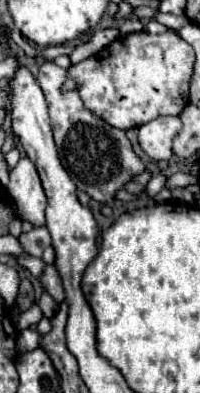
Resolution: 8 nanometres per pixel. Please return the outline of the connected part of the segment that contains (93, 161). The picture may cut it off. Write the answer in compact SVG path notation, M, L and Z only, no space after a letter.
M46 61L38 73L38 85L48 101L48 111L50 111L50 121L60 161L80 191L86 191L92 199L100 203L110 203L114 201L116 193L124 189L124 185L132 177L140 175L146 167L140 161L140 157L134 153L132 143L126 137L126 131L112 129L94 113L90 113L80 101L78 91L62 91L66 73L68 71L58 67L54 61Z

